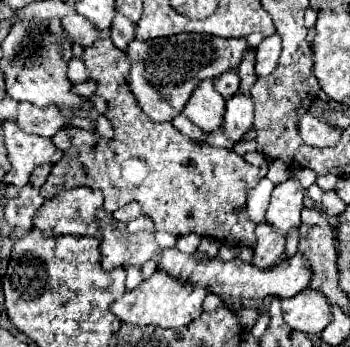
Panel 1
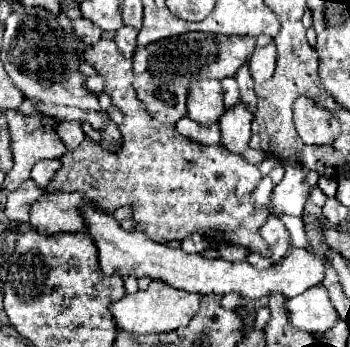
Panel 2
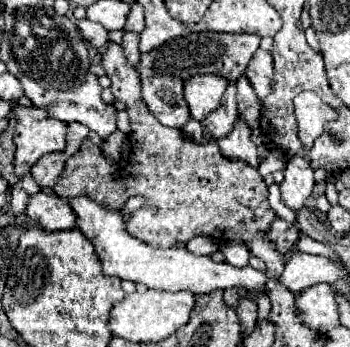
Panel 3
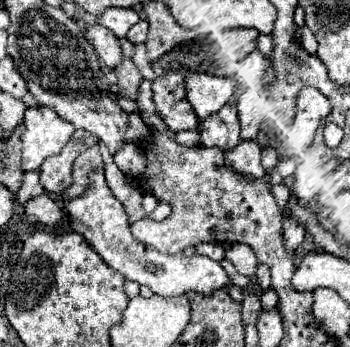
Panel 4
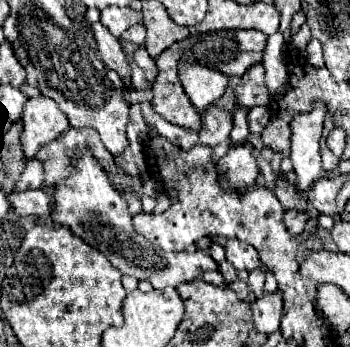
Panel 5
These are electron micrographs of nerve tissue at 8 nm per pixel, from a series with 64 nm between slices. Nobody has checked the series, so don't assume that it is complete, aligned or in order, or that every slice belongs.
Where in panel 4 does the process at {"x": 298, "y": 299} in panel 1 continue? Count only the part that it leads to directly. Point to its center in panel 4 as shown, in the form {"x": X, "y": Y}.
{"x": 332, "y": 315}

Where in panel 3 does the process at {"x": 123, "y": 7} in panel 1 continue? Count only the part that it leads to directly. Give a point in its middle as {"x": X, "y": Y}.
{"x": 135, "y": 23}

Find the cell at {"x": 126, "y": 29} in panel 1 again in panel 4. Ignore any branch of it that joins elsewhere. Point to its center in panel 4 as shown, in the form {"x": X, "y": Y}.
{"x": 144, "y": 66}

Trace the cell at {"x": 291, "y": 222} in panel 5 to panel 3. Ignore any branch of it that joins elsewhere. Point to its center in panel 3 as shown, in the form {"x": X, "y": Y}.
{"x": 284, "y": 236}

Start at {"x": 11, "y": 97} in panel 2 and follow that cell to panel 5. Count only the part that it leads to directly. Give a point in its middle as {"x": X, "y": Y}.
{"x": 7, "y": 71}

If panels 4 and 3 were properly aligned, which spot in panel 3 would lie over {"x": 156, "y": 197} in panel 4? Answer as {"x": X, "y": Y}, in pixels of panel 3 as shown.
{"x": 152, "y": 192}

